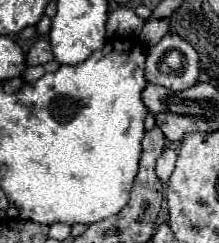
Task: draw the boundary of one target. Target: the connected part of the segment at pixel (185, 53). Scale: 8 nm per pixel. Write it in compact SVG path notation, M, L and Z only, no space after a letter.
M169 32L161 38L159 44L149 48L145 78L147 82L157 82L159 86L165 86L169 90L181 90L181 82L185 82L185 90L187 90L199 80L199 54L187 40Z

